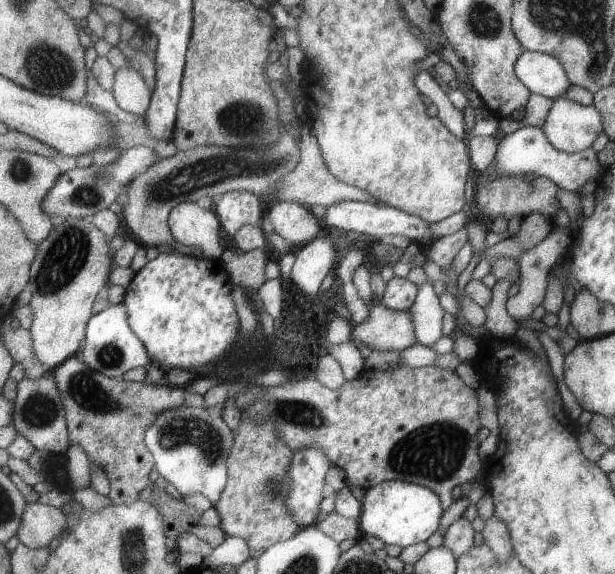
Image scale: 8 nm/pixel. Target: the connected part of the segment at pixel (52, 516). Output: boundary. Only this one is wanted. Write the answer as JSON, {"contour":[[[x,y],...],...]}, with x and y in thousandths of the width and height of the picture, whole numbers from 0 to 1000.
{"contour":[[[60,873],[46,876],[29,932],[34,946],[62,958],[83,949],[89,937],[98,941],[107,925],[112,925],[112,901],[102,887]]]}

